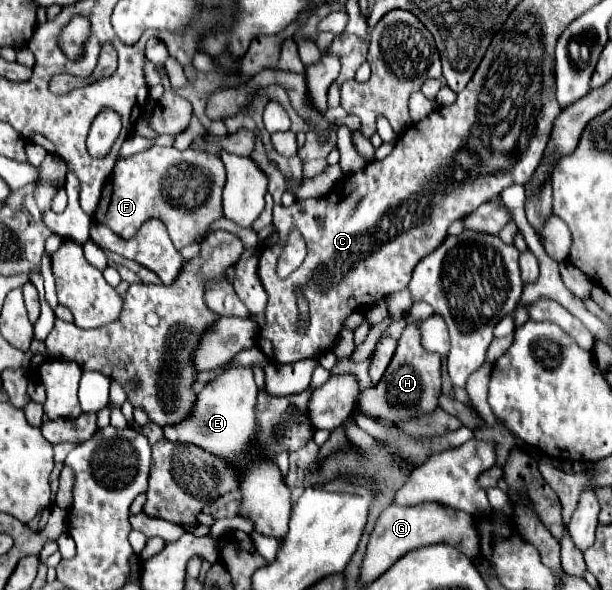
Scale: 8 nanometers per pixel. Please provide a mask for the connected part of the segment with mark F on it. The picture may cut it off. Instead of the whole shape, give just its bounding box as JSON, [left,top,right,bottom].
[95,147,225,251]

